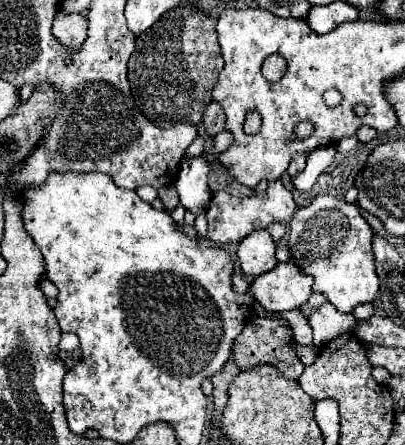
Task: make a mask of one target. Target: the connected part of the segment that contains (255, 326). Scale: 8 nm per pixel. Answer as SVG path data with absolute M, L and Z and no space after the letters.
M253 318L245 324L243 332L235 338L233 356L241 370L249 370L259 364L275 366L283 376L289 380L297 380L303 374L303 364L299 362L297 352L289 346L287 338L291 338L291 326L285 320L271 320L271 318Z

